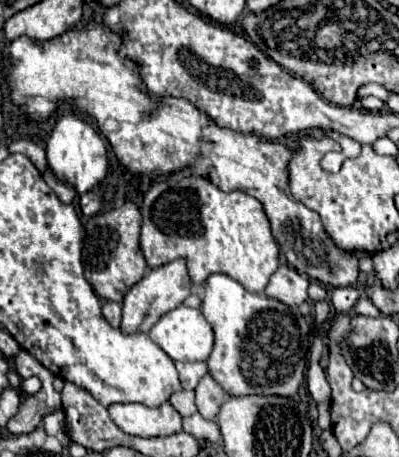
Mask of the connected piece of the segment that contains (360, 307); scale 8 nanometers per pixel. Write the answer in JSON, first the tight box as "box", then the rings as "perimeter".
{"box":[352,296,380,318],"perimeter":[[[362,296],[356,304],[354,304],[354,308],[352,308],[356,314],[360,314],[360,316],[370,316],[370,318],[376,318],[376,316],[380,316],[380,310],[370,302],[370,298],[366,298],[366,296]]]}

